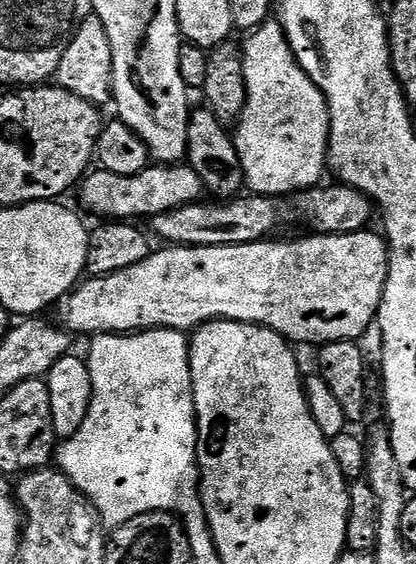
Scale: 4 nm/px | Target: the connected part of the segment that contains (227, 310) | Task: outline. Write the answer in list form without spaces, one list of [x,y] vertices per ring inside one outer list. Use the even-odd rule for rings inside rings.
[[[366,228],[364,230],[356,230],[353,234],[318,234],[314,233],[313,238],[301,238],[298,242],[273,242],[274,240],[262,240],[259,242],[252,242],[251,244],[239,244],[238,246],[175,246],[172,244],[166,245],[165,250],[154,249],[148,256],[147,260],[139,260],[139,264],[131,264],[131,268],[123,268],[119,272],[111,272],[110,274],[102,274],[100,276],[89,276],[84,279],[60,303],[59,309],[61,309],[61,316],[67,322],[65,323],[72,331],[78,330],[81,334],[89,334],[88,336],[96,336],[98,334],[131,334],[134,332],[140,332],[143,330],[179,330],[182,332],[192,332],[201,326],[204,322],[215,322],[218,320],[224,320],[227,322],[250,322],[253,326],[267,326],[270,330],[281,334],[283,337],[288,338],[290,343],[298,344],[297,342],[317,342],[316,344],[324,344],[327,342],[338,342],[339,340],[357,340],[360,339],[360,334],[370,325],[374,325],[377,317],[377,311],[381,308],[381,297],[385,291],[385,281],[389,275],[389,243],[380,233],[372,234],[372,229]]]

